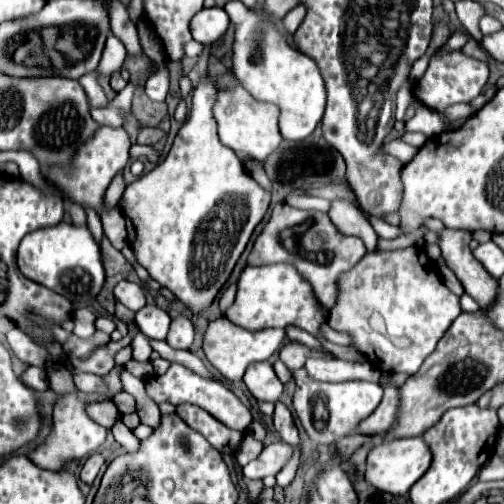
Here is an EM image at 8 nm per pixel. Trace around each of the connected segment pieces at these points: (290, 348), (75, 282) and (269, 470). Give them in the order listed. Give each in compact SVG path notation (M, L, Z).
M288 342L280 350L280 360L286 364L286 368L290 372L296 372L300 366L304 366L304 362L306 362L308 356L318 356L318 352L306 348L306 346L298 344L298 342Z
M60 222L56 226L40 228L26 234L18 248L18 268L26 278L66 296L70 302L80 302L80 304L94 302L104 284L100 246L90 234L86 224L76 226Z
M274 442L270 446L264 446L260 456L242 468L242 474L244 478L250 478L250 480L262 480L264 476L270 476L270 474L276 476L290 456L292 456L290 444Z

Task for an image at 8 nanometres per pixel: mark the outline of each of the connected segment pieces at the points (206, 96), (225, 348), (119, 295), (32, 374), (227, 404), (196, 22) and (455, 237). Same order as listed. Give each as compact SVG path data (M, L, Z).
M204 74L200 84L192 90L190 114L176 134L166 160L160 162L152 172L132 182L120 200L128 228L128 244L134 250L136 260L156 282L168 288L184 304L188 304L194 314L212 304L220 288L226 284L230 272L234 270L240 254L244 252L254 228L262 222L270 206L270 194L262 190L252 176L248 176L236 152L218 140L216 120L212 116L216 96L218 90L212 84L210 74Z
M218 318L208 324L206 334L204 334L204 354L210 360L210 364L226 378L232 382L240 382L248 364L252 362L264 362L268 360L276 350L282 348L284 340L288 340L284 328L266 328L258 332L244 330L242 326L232 324L228 318Z
M122 280L116 284L114 288L114 296L118 302L122 302L126 308L130 310L140 310L144 304L146 304L146 298L144 298L144 292L138 284L130 282L130 280Z
M28 366L28 370L22 374L22 382L34 390L40 390L40 392L50 390L50 382L48 382L44 370L38 366Z
M170 364L170 368L166 370L166 374L162 376L150 376L144 380L144 386L146 386L146 394L148 398L152 398L156 404L160 402L170 402L174 406L178 404L196 404L200 408L204 408L206 412L210 412L216 420L220 420L222 424L226 424L228 428L232 430L238 430L238 432L244 432L248 430L248 426L252 424L252 414L250 410L240 402L240 398L230 390L226 388L222 382L218 380L208 380L208 378L202 378L200 374L192 372L190 368L182 366L182 364Z
M204 8L200 10L194 20L190 22L190 30L194 40L202 42L204 46L210 46L212 42L216 42L220 36L224 36L224 32L228 30L228 14L224 12L224 8Z
M442 228L438 232L438 246L442 250L442 258L446 260L446 266L462 282L466 294L472 296L480 304L480 308L486 308L496 298L498 282L488 272L484 272L482 264L472 256L468 248L470 240L472 234L468 230Z

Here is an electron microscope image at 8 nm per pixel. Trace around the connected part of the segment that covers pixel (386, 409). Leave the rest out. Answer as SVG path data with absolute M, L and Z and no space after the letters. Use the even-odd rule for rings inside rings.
M386 386L382 402L366 420L358 424L354 434L362 434L362 436L384 434L392 426L392 422L396 422L396 412L398 412L398 388Z

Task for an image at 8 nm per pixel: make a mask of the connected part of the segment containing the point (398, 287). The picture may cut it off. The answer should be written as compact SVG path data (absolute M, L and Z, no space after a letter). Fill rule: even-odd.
M418 246L392 252L368 252L348 274L340 276L338 302L328 316L328 324L334 330L346 332L352 346L366 356L366 360L380 372L404 372L416 374L422 362L434 352L438 340L450 328L450 324L462 314L458 296L452 294L438 276L436 264Z

